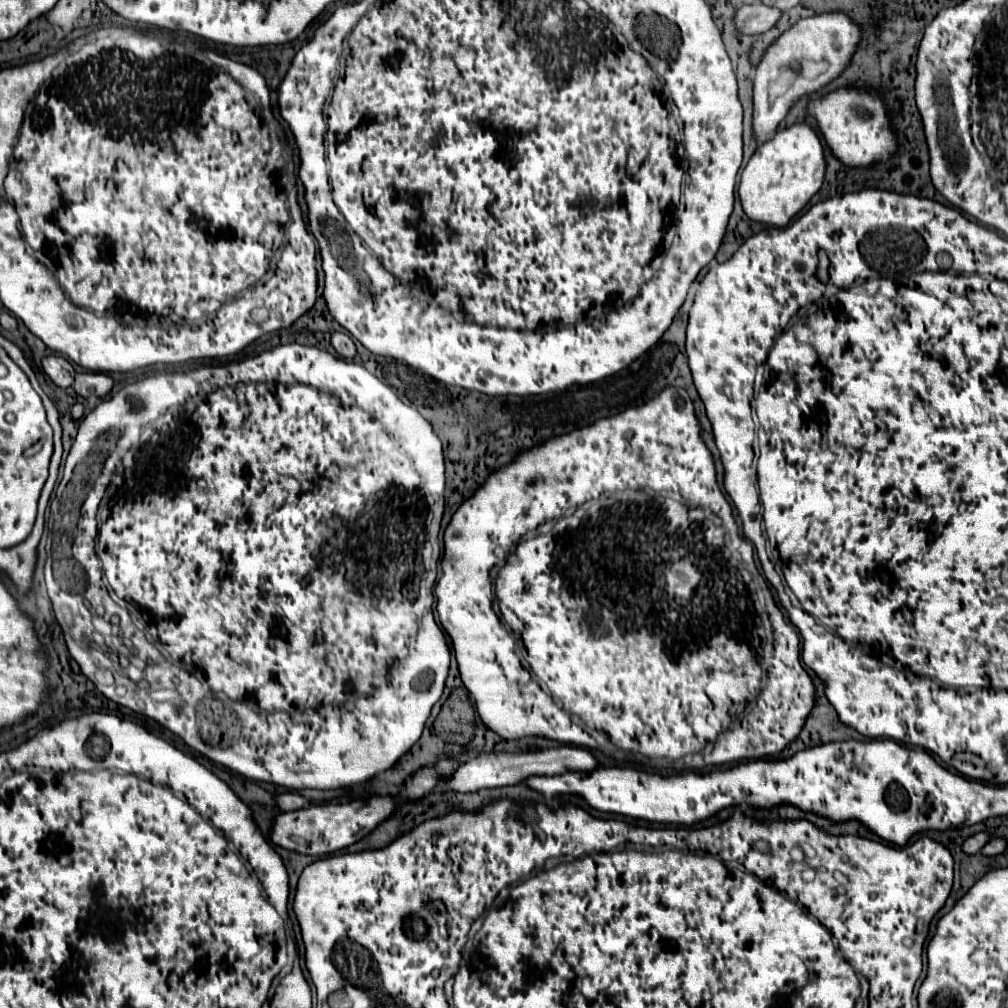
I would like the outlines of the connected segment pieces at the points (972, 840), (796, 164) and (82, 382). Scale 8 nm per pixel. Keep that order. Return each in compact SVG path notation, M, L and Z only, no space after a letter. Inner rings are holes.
M977 833L973 837L969 837L965 843L963 843L963 853L967 855L975 855L981 851L981 847L989 841L989 833Z
M799 123L775 133L769 143L757 147L751 161L741 173L739 197L745 215L751 221L771 227L785 227L819 191L825 177L823 145L817 131Z
M79 373L75 375L75 383L73 383L75 393L81 397L89 397L89 395L105 397L111 391L111 387L113 387L113 379L103 373Z

